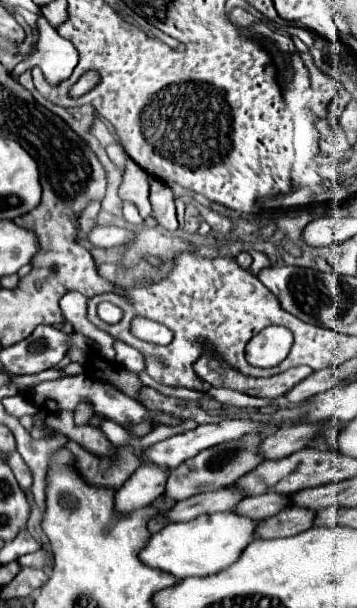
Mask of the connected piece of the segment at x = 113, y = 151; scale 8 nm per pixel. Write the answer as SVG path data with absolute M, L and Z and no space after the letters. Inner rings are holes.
M111 144L106 147L106 152L111 161L123 172L128 155L122 146L119 144Z

